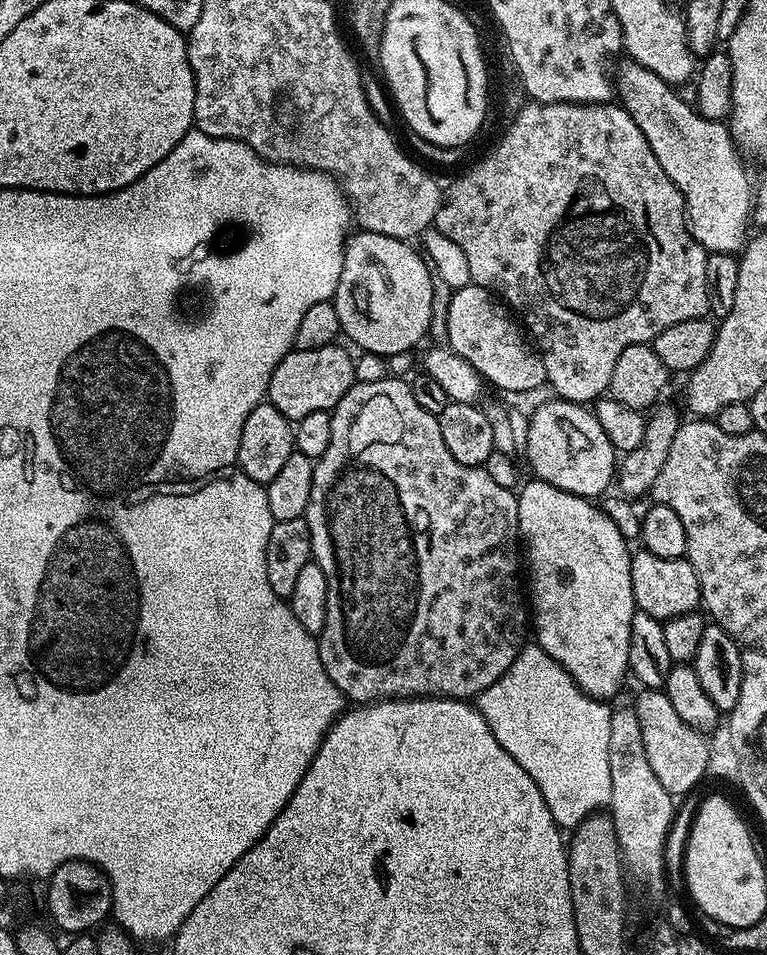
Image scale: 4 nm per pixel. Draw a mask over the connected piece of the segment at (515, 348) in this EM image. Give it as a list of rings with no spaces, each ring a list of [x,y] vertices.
[[[471,283],[455,289],[449,296],[452,297],[448,300],[448,317],[444,320],[448,327],[447,347],[466,358],[491,387],[493,384],[504,392],[532,392],[545,387],[539,351],[522,331],[517,317],[493,293]]]

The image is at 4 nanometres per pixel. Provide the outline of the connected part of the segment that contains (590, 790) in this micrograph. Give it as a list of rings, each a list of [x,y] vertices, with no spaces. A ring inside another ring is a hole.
[[[525,643],[518,658],[510,662],[510,670],[506,670],[494,686],[475,696],[474,706],[482,718],[486,718],[486,726],[490,726],[494,738],[498,738],[498,746],[534,778],[534,786],[542,790],[542,798],[546,798],[546,806],[550,806],[550,814],[561,829],[575,830],[583,820],[611,805],[610,718],[613,709],[605,701],[585,694],[568,671],[558,666],[539,644]]]

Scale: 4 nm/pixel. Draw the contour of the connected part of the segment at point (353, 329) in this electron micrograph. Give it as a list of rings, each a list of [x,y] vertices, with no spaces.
[[[356,230],[349,235],[344,242],[344,261],[342,262],[342,274],[338,278],[338,286],[336,287],[336,295],[334,303],[338,310],[338,322],[340,323],[340,331],[346,337],[349,336],[354,343],[360,348],[365,348],[368,352],[373,352],[376,356],[388,356],[394,358],[399,352],[412,352],[415,344],[423,338],[428,332],[428,327],[432,324],[432,303],[436,300],[436,292],[432,289],[434,285],[434,273],[425,257],[419,251],[412,249],[413,245],[407,240],[399,240],[398,238],[390,238],[386,234],[378,234],[377,232],[366,232]]]

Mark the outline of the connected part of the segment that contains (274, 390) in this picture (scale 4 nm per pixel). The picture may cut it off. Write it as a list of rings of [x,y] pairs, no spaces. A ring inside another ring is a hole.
[[[339,343],[327,344],[318,350],[296,348],[285,354],[282,362],[270,374],[267,403],[273,404],[282,415],[293,422],[306,418],[306,414],[327,412],[336,407],[345,394],[357,383],[352,356]]]

